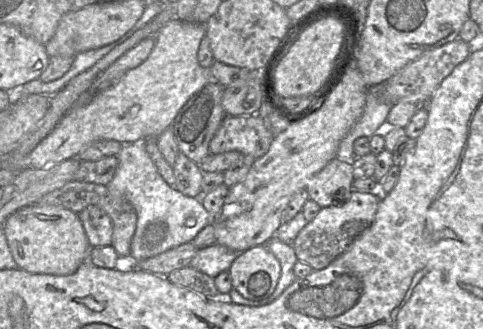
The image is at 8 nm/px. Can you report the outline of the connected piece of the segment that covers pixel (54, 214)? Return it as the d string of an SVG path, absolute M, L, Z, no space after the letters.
M30 205L10 215L2 225L12 256L19 269L34 274L70 275L85 261L89 261L92 247L89 244L78 214L61 206Z

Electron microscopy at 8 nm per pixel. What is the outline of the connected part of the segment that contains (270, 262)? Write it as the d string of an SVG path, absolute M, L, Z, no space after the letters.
M260 245L241 252L228 272L233 288L244 298L263 300L274 292L281 266L267 246Z

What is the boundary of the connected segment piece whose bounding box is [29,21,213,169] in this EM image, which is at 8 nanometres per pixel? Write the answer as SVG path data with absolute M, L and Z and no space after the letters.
M183 21L171 22L155 37L155 45L148 58L136 68L128 71L115 85L95 94L92 99L83 105L74 105L59 121L55 129L30 153L30 168L43 169L52 164L58 164L71 158L77 158L80 151L88 144L100 140L115 140L121 144L144 143L147 139L156 139L167 129L176 118L180 109L187 101L208 83L213 82L210 69L203 68L198 63L198 49L201 40L206 35L205 24L187 23Z

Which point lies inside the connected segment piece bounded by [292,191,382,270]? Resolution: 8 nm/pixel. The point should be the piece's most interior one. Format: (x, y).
(334, 229)

